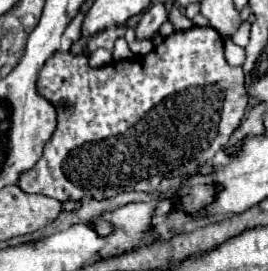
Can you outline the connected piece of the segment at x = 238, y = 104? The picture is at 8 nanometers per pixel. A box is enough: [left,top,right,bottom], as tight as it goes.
[18,27,248,201]

